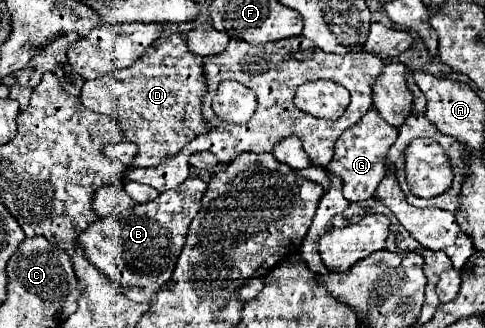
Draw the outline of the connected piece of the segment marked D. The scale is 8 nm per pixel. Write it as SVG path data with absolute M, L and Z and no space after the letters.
M175 32L155 40L129 68L87 80L81 102L93 112L103 112L119 124L125 138L137 146L133 168L159 164L161 158L177 154L195 134L207 130L201 118L201 102L207 96L203 58L187 50L187 34Z

